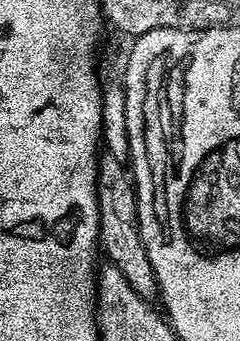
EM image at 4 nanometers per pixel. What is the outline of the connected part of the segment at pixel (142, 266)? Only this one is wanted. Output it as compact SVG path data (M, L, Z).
M103 154L98 160L98 180L96 181L96 201L98 202L98 242L109 262L124 273L128 285L147 301L159 298L156 273L138 228L138 198L134 195L134 177L116 158Z

